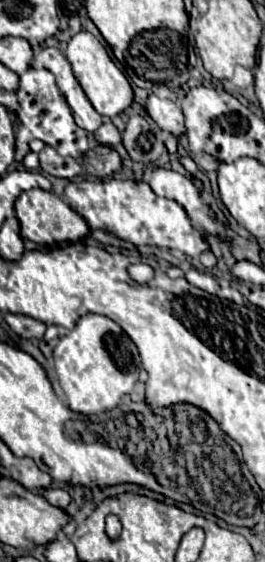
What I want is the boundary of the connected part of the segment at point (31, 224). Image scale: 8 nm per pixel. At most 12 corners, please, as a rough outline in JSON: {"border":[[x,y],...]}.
{"border":[[42,188],[16,200],[20,234],[40,246],[90,234],[62,198]]}

